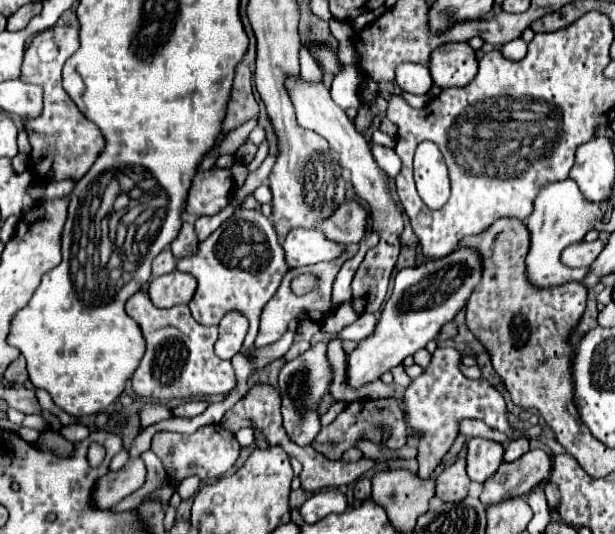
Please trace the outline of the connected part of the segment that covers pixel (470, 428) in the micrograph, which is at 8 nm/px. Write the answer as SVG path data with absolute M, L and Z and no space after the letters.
M465 418L459 422L459 434L465 436L465 438L475 438L475 436L481 436L481 438L489 438L489 440L497 440L497 442L505 442L507 436L495 428L489 428L485 422L479 422L479 420L471 420L471 418Z

